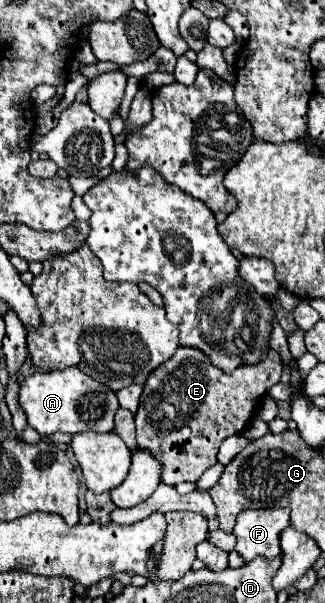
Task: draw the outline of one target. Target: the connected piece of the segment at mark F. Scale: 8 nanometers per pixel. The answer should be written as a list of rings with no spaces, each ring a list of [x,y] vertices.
[[[289,508],[279,510],[245,510],[237,516],[233,534],[237,538],[235,550],[243,562],[257,556],[267,560],[281,554],[279,534],[289,526]]]

